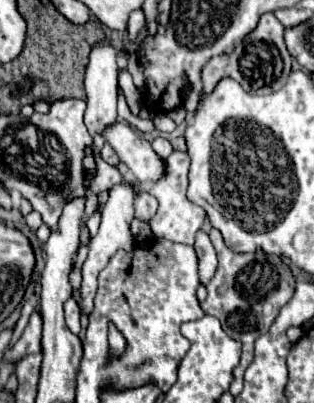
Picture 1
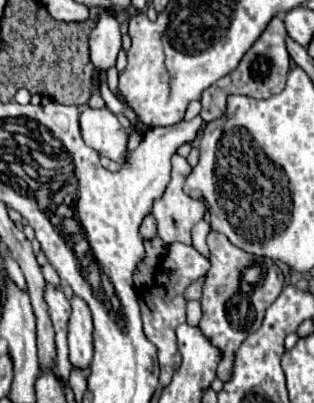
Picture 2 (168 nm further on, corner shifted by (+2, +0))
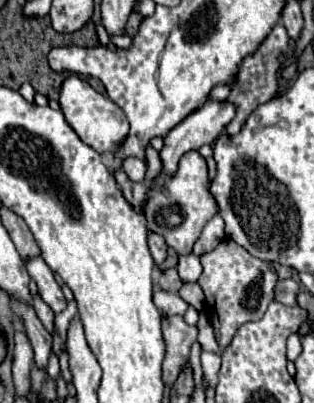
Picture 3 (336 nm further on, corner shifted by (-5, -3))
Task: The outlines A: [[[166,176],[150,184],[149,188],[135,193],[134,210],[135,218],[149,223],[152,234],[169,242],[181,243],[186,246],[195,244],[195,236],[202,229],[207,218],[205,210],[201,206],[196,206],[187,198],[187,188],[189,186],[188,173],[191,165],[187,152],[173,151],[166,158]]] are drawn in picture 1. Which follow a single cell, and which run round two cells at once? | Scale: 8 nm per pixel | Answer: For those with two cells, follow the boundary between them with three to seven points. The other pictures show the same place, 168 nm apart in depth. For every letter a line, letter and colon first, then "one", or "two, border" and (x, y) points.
A: two, border (148, 188), (148, 192), (157, 201), (157, 208), (149, 222)

